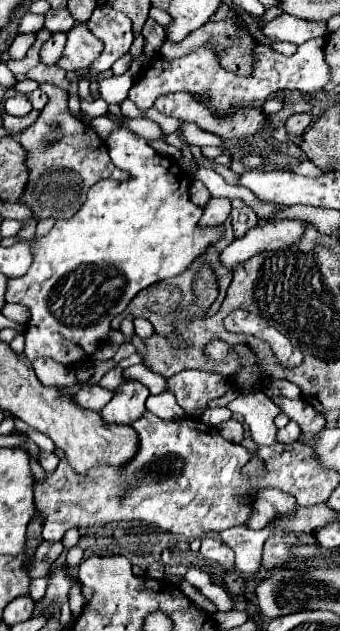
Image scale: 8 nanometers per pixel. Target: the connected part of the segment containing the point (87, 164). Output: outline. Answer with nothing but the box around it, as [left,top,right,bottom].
[19,84,129,220]

